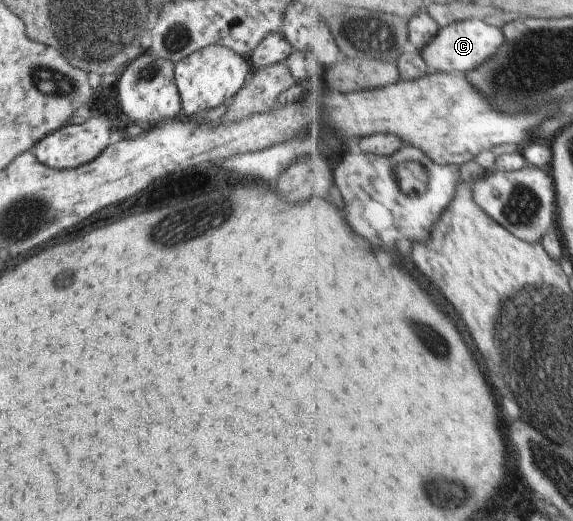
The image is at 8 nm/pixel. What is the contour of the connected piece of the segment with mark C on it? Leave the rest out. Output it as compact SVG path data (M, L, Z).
M479 17L472 20L456 21L448 27L441 27L434 39L430 39L428 45L418 52L424 58L427 65L436 72L458 72L468 73L484 65L484 61L490 61L492 57L497 57L498 47L506 43L506 35L502 28L498 28L488 23L484 23Z

